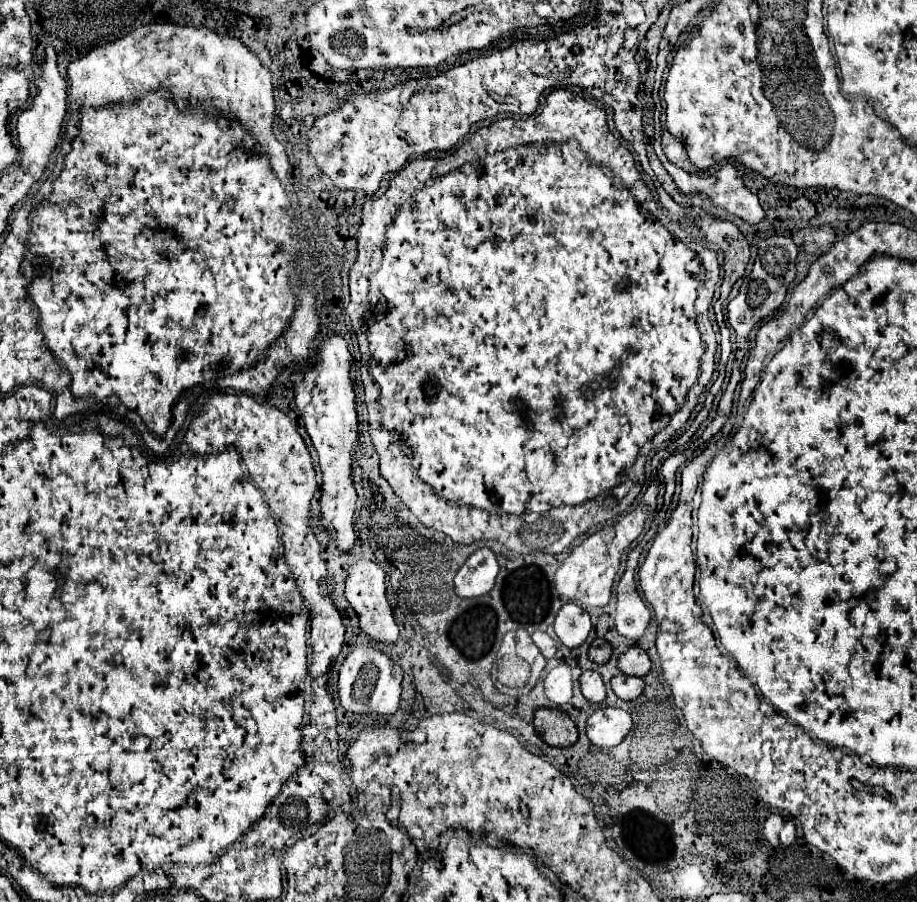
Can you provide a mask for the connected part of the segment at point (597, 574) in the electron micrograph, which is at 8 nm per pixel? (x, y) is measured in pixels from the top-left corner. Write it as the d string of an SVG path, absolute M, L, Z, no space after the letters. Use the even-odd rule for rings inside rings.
M656 479L653 480L650 487L646 489L642 501L638 503L638 507L632 509L628 515L624 515L622 519L618 519L614 523L614 535L610 535L610 527L604 527L602 531L596 531L594 535L584 539L580 545L576 545L572 549L572 553L560 563L560 567L556 569L556 575L554 575L554 585L556 585L560 595L564 595L568 601L572 601L576 605L580 603L582 607L604 607L612 599L617 601L615 588L626 569L627 555L631 551L628 546L638 539L642 529L644 529L644 523L646 523L648 515L654 513L654 509L656 509L659 482ZM604 535L608 535L610 539L604 539ZM618 565L620 565L619 569Z

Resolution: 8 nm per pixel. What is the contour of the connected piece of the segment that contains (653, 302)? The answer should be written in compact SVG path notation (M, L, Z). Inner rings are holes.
M566 89L552 91L546 99L546 107L538 115L532 115L528 119L505 118L496 121L488 127L480 127L476 131L476 135L472 135L466 143L462 143L454 153L450 153L446 157L428 157L428 159L410 161L404 169L400 169L390 179L390 187L380 199L364 203L362 225L356 235L358 255L356 255L354 265L350 267L350 303L346 308L346 313L350 315L359 351L362 356L365 356L362 363L364 403L368 407L368 421L370 421L368 433L370 433L376 453L380 457L380 475L390 483L394 493L402 499L404 505L410 507L410 511L420 519L420 523L446 533L454 543L470 545L480 539L508 543L514 537L514 543L512 545L508 543L508 549L512 549L516 553L540 551L540 553L558 555L558 553L564 553L572 545L574 539L584 535L588 531L588 527L616 519L634 503L634 499L642 491L642 481L646 479L644 477L646 455L644 453L638 455L640 447L644 443L646 444L643 447L660 446L669 441L676 434L675 432L685 427L694 407L698 405L700 393L704 391L704 387L710 383L713 377L717 347L716 336L709 318L709 308L714 297L716 281L718 281L717 254L699 244L698 239L684 233L684 229L680 229L680 225L676 225L676 223L668 225L668 227L672 227L672 233L683 239L683 243L680 239L672 237L670 231L654 215L648 213L649 210L659 210L659 206L636 169L632 153L610 133L608 123L606 123L606 111L584 101L580 95L566 91ZM509 147L512 147L510 153L514 151L514 157L512 155L510 157L496 155L494 157L496 161L492 157L488 159L488 163L482 163L482 159L480 159L480 163L474 161L478 155L478 149L483 149L483 156L485 156L486 154L492 155L497 150L506 150ZM694 244L698 244L698 257L692 251L695 247ZM372 377L380 385L380 407L378 407L378 385L374 383ZM482 509L498 509L498 511L506 511L512 515L520 515L524 511L542 513L542 515L514 517L514 533L510 533L510 525L506 525L506 523L498 525L500 515L488 513Z

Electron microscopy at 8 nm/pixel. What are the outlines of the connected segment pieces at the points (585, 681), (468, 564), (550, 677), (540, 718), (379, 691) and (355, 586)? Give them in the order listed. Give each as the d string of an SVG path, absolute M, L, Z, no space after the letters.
M584 671L578 681L580 681L582 695L590 703L602 703L606 699L606 687L604 687L602 677L600 677L598 671Z
M488 547L474 551L454 577L454 593L460 599L474 599L478 595L486 595L486 591L494 587L498 569L498 561Z
M566 665L554 667L546 675L546 697L556 705L566 705L572 697L572 671Z
M536 709L534 729L552 747L568 747L578 741L576 723L560 709Z
M360 645L356 647L346 661L342 663L340 669L340 679L338 679L338 697L340 705L354 713L354 715L382 715L390 717L398 711L400 703L400 681L402 681L402 669L388 659L378 649Z
M356 561L348 567L348 579L346 579L346 599L350 607L356 611L360 619L360 629L370 637L370 641L394 645L398 641L398 625L394 621L390 603L386 599L386 587L384 587L384 571L376 563L368 561Z

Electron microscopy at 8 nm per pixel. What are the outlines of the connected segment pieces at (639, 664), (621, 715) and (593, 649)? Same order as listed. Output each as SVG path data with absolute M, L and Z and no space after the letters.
M630 647L626 653L622 653L618 657L616 663L618 671L624 675L632 675L632 677L644 677L650 671L650 659L646 655L644 649L640 647Z
M604 707L590 715L586 721L586 735L596 747L618 745L632 727L632 717L624 709Z
M594 639L590 643L590 649L588 649L588 659L594 661L594 663L606 663L612 655L612 649L610 649L610 643L606 639Z

